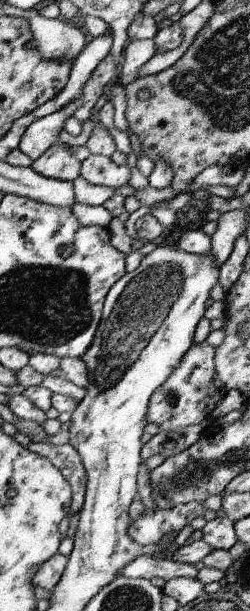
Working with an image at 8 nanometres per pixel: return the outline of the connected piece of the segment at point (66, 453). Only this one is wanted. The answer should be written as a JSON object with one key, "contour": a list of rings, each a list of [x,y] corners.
{"contour":[[[31,442],[26,446],[27,449],[33,450],[35,454],[49,459],[57,466],[64,477],[73,487],[73,502],[70,510],[70,518],[80,512],[86,495],[86,484],[88,482],[86,470],[82,464],[82,458],[79,453],[67,443],[64,445],[53,445],[48,442],[35,443]]]}

